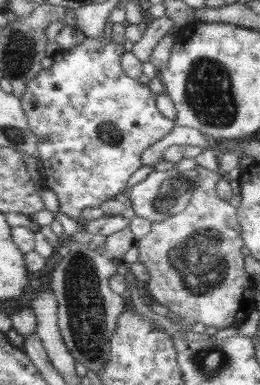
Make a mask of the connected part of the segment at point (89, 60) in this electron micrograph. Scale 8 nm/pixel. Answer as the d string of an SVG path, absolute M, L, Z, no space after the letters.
M108 32L102 38L86 36L80 46L58 50L50 68L28 81L20 98L32 131L40 137L43 184L56 193L59 211L75 221L82 218L83 208L99 208L105 200L122 192L131 176L144 165L143 153L165 139L176 125L160 111L159 95L151 92L147 84L127 76L121 60L124 52L123 45L112 40Z

